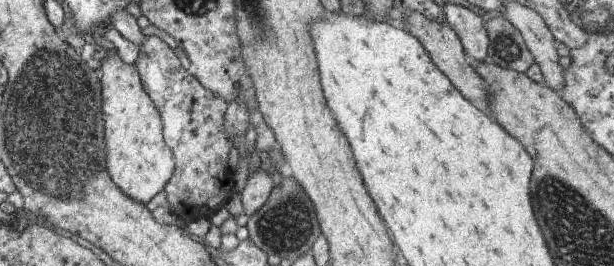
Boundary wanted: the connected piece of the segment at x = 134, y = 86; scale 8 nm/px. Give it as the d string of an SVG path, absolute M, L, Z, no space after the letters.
M110 52L102 64L103 110L106 111L107 170L115 184L137 202L146 205L153 196L165 189L174 171L175 160L171 148L163 138L163 122L158 106L145 92L142 76L133 64L122 61L119 52Z

